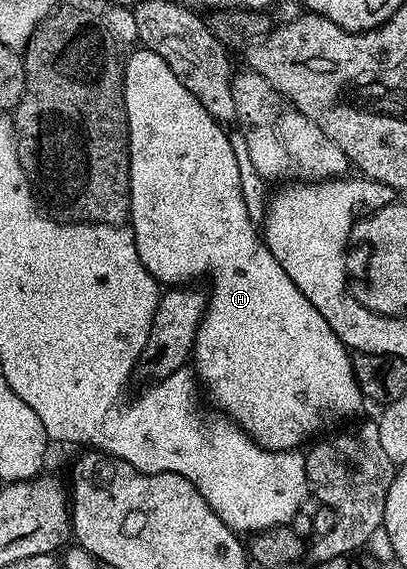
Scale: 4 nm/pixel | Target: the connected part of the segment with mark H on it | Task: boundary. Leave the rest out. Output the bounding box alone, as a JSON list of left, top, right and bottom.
[124,47,364,452]

